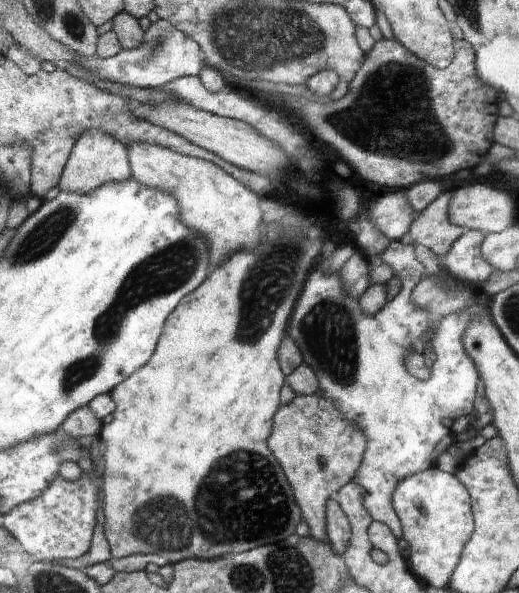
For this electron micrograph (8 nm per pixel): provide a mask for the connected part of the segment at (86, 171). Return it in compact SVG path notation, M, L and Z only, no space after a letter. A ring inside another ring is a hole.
M104 129L83 130L74 143L68 162L64 168L59 188L61 191L78 191L89 193L97 186L112 181L123 181L132 177L132 167L129 165L127 146L112 133Z

